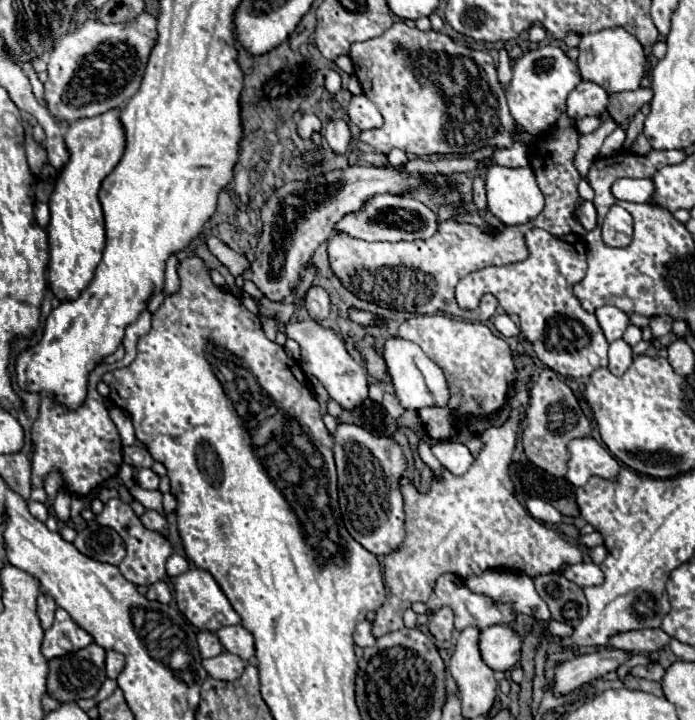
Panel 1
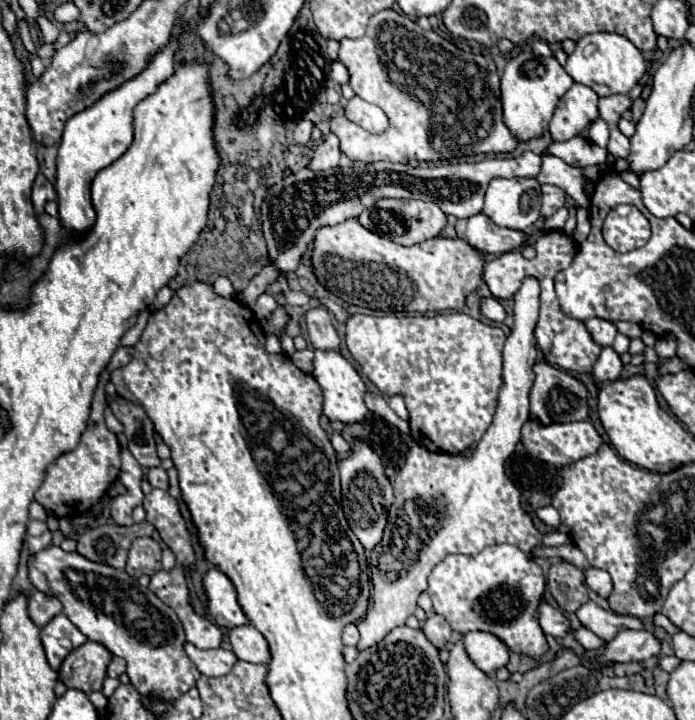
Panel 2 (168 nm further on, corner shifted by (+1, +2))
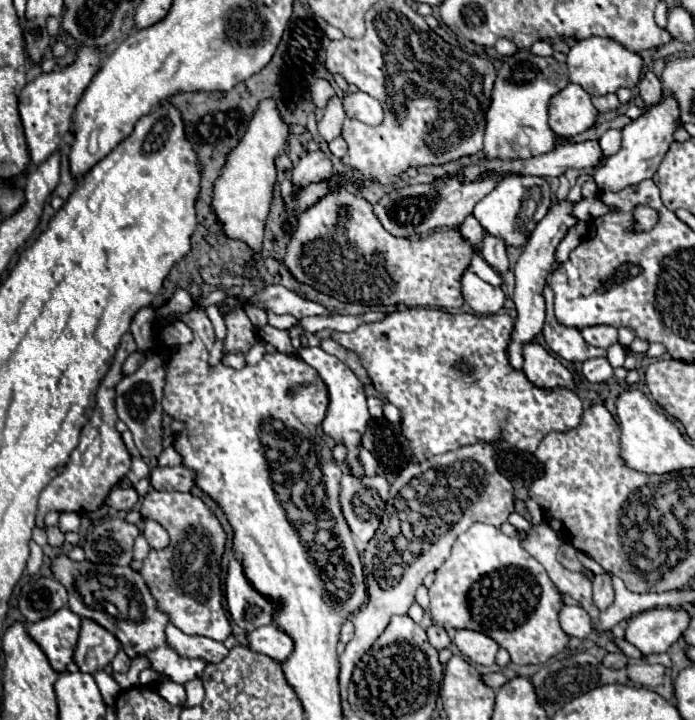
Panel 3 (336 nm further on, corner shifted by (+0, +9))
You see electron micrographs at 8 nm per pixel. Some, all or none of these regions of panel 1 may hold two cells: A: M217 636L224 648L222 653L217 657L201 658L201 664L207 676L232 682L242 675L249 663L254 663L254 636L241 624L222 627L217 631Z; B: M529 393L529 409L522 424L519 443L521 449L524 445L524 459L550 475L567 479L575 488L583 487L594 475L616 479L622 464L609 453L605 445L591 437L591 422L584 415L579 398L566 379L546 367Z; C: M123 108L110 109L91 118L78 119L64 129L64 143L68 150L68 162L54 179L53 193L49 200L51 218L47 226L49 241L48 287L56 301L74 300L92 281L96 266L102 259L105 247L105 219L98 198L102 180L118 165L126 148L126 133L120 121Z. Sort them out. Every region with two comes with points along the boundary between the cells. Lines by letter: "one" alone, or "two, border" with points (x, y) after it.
A: two, border (224, 650), (233, 652), (249, 662)
B: two, border (590, 436), (574, 437), (567, 443), (568, 458), (564, 471), (565, 477)
C: one

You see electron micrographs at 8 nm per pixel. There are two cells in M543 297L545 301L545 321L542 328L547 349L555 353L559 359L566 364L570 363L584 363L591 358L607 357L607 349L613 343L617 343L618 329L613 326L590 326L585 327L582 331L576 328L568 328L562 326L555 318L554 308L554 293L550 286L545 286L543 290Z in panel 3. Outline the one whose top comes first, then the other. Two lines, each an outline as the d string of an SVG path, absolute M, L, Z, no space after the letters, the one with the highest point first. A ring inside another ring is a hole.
M550 286L543 290L545 321L542 328L547 349L566 364L584 363L591 358L607 357L607 350L587 344L581 330L562 326L555 318L554 293Z
M613 326L585 327L581 333L587 344L603 348L604 350L607 350L613 343L617 343L618 340L618 329Z

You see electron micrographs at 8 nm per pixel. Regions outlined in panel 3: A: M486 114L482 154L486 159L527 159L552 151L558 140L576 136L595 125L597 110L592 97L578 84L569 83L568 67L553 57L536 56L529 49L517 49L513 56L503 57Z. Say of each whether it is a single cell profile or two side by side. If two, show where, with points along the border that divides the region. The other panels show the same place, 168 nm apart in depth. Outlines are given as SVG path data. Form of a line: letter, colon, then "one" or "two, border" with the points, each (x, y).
A: two, border (569, 83), (560, 89), (547, 104), (547, 126), (559, 138)

